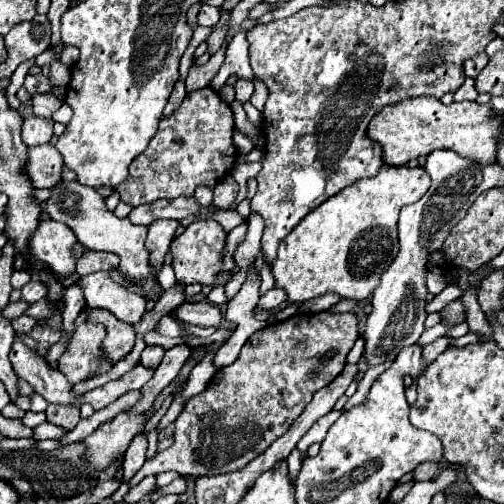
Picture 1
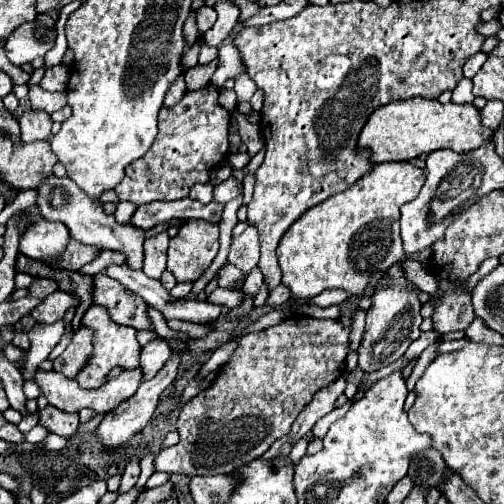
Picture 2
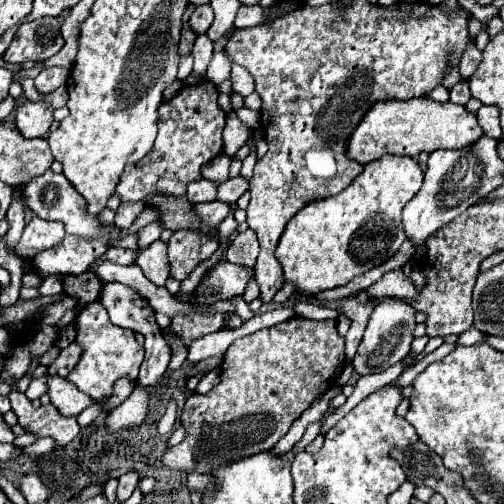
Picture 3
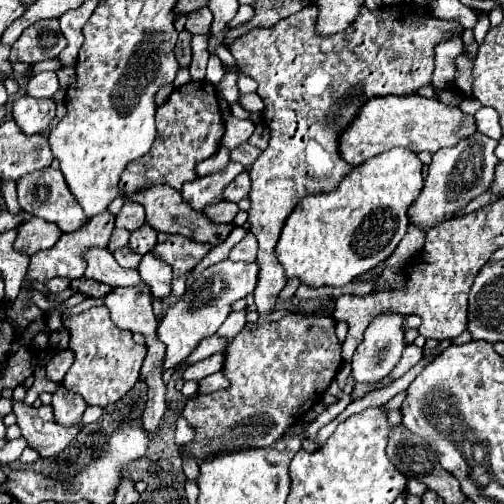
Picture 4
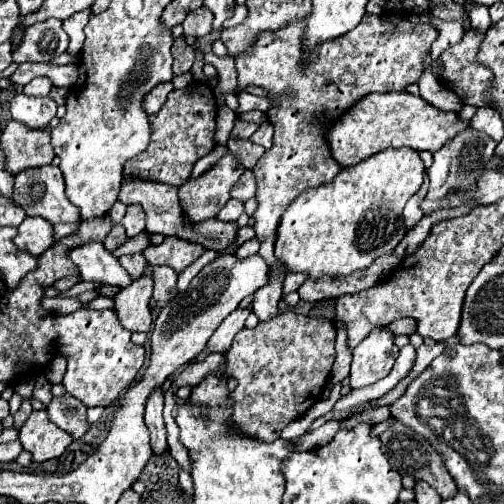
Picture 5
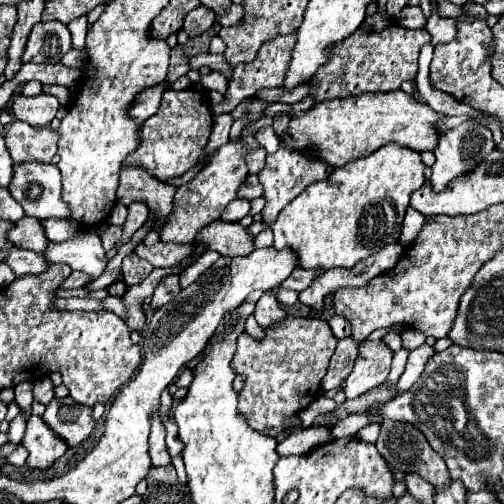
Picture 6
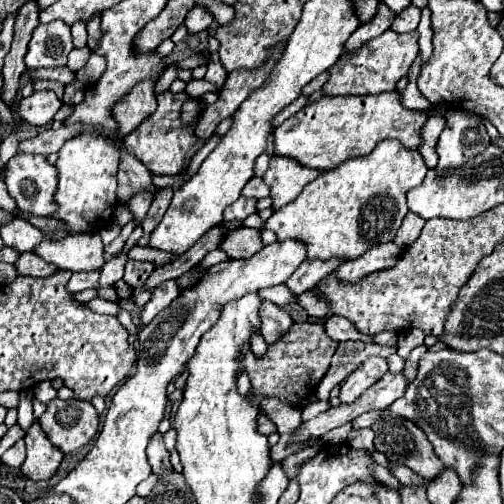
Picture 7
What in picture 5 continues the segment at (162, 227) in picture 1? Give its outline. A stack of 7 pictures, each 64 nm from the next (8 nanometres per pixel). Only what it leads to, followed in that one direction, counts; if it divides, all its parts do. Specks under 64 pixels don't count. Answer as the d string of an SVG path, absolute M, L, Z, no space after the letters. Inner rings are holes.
M152 266L144 270L144 276L154 278L154 300L160 304L170 302L176 296L176 278L178 274L168 266Z

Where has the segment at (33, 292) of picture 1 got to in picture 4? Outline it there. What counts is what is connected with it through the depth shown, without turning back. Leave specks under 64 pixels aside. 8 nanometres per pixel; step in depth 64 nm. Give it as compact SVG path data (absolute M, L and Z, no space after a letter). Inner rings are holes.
M52 278L46 282L46 288L50 294L58 294L70 286L70 278Z

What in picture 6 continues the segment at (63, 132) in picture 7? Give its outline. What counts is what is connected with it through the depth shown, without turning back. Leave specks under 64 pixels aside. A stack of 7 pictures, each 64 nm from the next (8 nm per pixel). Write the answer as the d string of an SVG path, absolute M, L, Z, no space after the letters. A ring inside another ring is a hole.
M10 122L4 138L14 164L24 164L32 160L50 162L56 154L58 132L48 126L32 128L26 122Z

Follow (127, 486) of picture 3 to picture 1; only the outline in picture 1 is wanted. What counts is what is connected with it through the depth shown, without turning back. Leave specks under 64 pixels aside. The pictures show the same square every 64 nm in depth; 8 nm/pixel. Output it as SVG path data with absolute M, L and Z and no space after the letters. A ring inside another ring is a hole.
M142 432L130 442L124 454L124 482L128 482L142 468L146 460L146 450L148 450L148 440L146 440L146 434Z

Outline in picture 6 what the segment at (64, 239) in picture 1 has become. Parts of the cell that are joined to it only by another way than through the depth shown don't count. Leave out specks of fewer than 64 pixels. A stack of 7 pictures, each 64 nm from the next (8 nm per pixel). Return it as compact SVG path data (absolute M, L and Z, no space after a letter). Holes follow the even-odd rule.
M24 216L22 220L16 222L16 226L10 230L8 238L24 250L32 250L32 252L44 252L44 248L48 248L48 238L46 238L46 230L42 226L42 222L38 218L30 218Z

